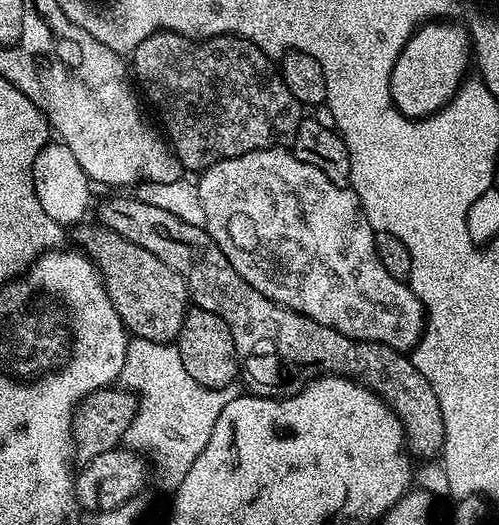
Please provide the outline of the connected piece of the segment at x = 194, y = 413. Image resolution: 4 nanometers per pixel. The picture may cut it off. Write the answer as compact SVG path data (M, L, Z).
M131 339L126 346L126 357L120 377L121 387L138 397L138 413L128 433L128 444L134 452L147 454L155 452L162 456L158 464L158 476L170 490L192 470L192 462L200 458L200 450L208 446L216 418L240 395L237 387L205 388L184 370L180 354L173 343L161 344L151 340Z

